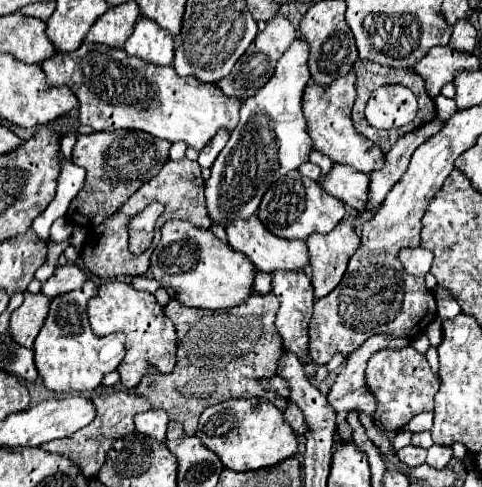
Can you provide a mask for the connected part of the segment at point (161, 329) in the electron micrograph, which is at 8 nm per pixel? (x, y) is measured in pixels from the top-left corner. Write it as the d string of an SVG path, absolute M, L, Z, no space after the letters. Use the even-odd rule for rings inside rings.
M108 281L100 285L96 297L88 301L88 319L92 323L92 331L100 337L110 333L126 335L126 355L118 365L120 383L130 389L140 377L146 373L148 365L156 365L160 371L168 373L176 365L176 331L174 323L164 315L162 305L154 299L152 293L136 291L130 283L124 281Z

